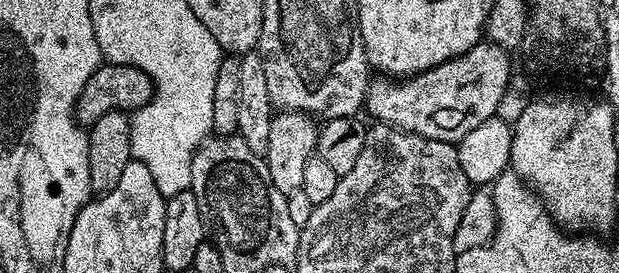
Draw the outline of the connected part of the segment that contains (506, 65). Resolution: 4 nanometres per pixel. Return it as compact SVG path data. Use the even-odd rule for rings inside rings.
M483 43L470 49L461 57L454 57L451 61L441 63L437 67L417 73L406 79L372 80L367 86L366 112L375 116L376 122L393 125L397 129L406 129L409 133L416 133L429 139L458 143L462 137L469 135L473 127L485 123L485 119L496 116L498 105L511 85L513 71L508 50L500 48L494 43Z

